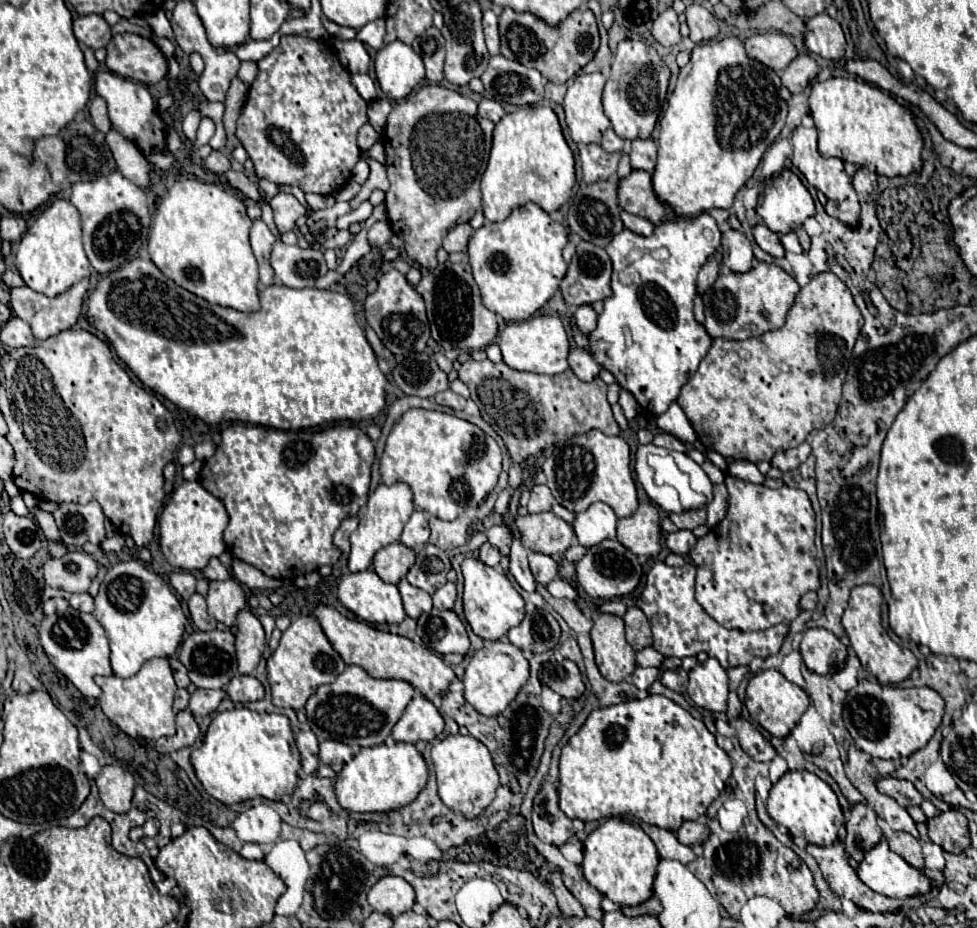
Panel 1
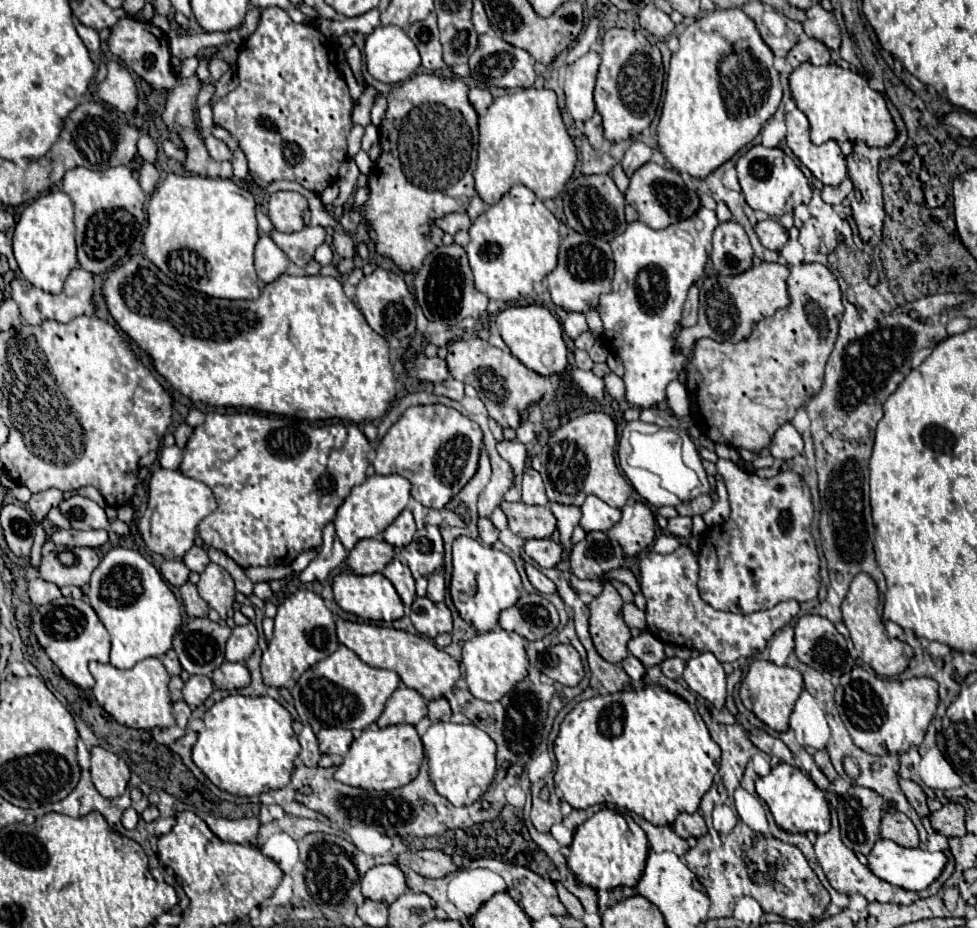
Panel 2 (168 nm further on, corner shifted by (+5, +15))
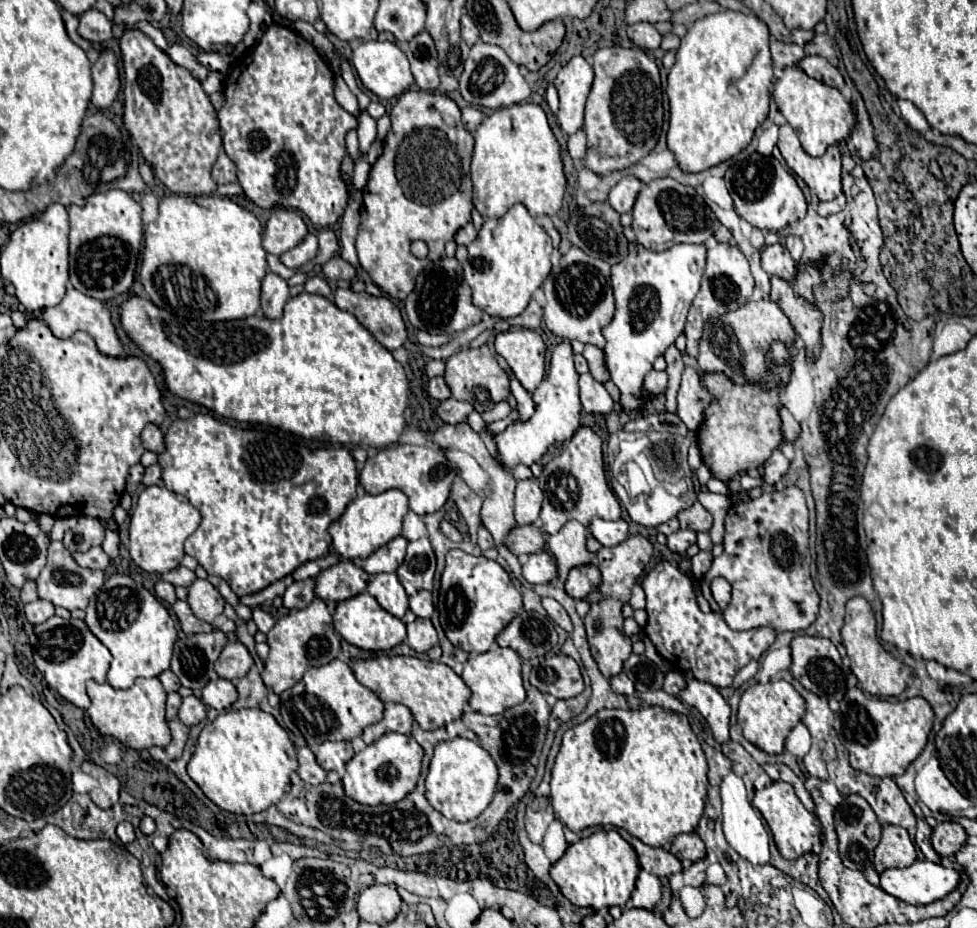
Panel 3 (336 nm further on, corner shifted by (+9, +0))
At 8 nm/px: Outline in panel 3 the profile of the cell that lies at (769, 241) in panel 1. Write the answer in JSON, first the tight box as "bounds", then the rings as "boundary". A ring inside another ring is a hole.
{"bounds":[761,243,797,283],"boundary":[[[781,243],[769,245],[761,251],[761,267],[765,269],[765,273],[787,279],[789,283],[797,273],[797,263],[791,259],[789,251]]]}

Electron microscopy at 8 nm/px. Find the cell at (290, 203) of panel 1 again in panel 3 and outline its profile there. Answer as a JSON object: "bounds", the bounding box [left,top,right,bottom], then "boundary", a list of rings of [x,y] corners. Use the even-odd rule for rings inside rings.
{"bounds":[263,207,307,255],"boundary":[[[275,207],[263,231],[263,249],[273,255],[281,255],[295,247],[307,235],[307,225],[303,217],[285,207]]]}

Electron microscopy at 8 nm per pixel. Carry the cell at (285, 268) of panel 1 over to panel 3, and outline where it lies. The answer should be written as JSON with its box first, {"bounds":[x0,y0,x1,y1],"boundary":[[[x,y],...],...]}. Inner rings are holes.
{"bounds":[279,233,319,269],"boundary":[[[309,233],[297,247],[285,251],[283,255],[279,255],[281,263],[289,269],[299,269],[301,265],[305,265],[307,261],[315,259],[319,251],[319,245],[317,245],[317,235],[315,233]]]}

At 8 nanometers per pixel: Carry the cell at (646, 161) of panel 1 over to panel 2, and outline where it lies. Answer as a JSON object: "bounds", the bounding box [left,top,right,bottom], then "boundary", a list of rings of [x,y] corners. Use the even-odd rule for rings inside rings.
{"bounds":[621,142,653,178],"boundary":[[[635,142],[627,152],[625,152],[625,158],[621,162],[621,168],[623,172],[631,178],[643,164],[647,164],[651,160],[653,152],[649,146],[645,146],[643,142]]]}

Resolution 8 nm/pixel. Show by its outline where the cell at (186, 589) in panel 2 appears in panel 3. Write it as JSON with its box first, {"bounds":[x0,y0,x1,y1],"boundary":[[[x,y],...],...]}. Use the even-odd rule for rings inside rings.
{"bounds":[173,601,211,633],"boundary":[[[177,601],[173,605],[173,611],[179,619],[179,625],[185,633],[209,633],[211,631],[211,625],[209,623],[203,623],[201,619],[197,619],[189,607],[187,601]]]}

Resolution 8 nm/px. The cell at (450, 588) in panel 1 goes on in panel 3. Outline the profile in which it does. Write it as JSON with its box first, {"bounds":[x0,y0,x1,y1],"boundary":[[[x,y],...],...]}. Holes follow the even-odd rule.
{"bounds":[409,591,435,617],"boundary":[[[419,591],[419,595],[409,599],[409,607],[415,611],[417,617],[431,617],[435,611],[433,595],[429,591]]]}

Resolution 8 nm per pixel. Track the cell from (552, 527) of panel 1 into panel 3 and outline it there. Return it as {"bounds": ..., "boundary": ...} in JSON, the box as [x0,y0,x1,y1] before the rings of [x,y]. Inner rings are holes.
{"bounds":[505,525,545,555],"boundary":[[[523,525],[523,527],[513,527],[505,539],[505,545],[513,555],[531,555],[537,553],[545,547],[543,531],[535,525]]]}

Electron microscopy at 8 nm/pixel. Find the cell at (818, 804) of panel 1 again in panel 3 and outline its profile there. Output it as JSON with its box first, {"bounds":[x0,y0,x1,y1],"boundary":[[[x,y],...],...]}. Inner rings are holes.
{"bounds":[751,783,821,859],"boundary":[[[771,783],[769,787],[757,791],[753,795],[751,803],[765,817],[765,821],[773,833],[775,845],[785,859],[797,859],[799,855],[811,853],[821,843],[821,837],[819,837],[821,829],[817,827],[817,815],[803,807],[803,803],[799,801],[799,797],[795,795],[795,791],[789,783]]]}

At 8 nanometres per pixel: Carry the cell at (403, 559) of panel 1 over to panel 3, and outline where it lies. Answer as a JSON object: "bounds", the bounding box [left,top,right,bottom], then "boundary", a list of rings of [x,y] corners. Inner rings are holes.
{"bounds":[315,559,371,601],"boundary":[[[341,559],[333,567],[317,575],[315,593],[325,601],[345,601],[349,597],[355,597],[357,593],[363,593],[369,579],[371,575],[361,565],[349,559]]]}

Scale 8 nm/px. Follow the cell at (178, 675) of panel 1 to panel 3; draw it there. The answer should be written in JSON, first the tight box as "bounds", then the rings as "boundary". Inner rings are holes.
{"bounds":[159,671,181,693],"boundary":[[[163,671],[163,673],[159,675],[159,681],[163,683],[163,687],[165,687],[167,693],[177,691],[177,689],[181,687],[181,683],[179,683],[179,679],[177,679],[177,675],[175,675],[173,671]]]}

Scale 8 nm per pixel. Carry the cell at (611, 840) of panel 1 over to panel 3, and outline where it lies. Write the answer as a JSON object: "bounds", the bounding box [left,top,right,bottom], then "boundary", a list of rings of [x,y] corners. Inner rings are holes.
{"bounds":[551,831,639,907],"boundary":[[[597,831],[565,851],[565,855],[551,867],[551,877],[561,893],[577,907],[625,907],[639,875],[639,859],[635,849],[617,831]]]}

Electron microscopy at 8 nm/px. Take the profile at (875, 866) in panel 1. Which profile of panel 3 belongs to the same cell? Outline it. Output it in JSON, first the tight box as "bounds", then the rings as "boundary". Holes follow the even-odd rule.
{"bounds":[879,861,959,905],"boundary":[[[915,861],[903,869],[885,869],[879,877],[879,887],[885,893],[909,905],[929,905],[943,899],[959,883],[959,873],[955,869],[947,869],[933,861]]]}

